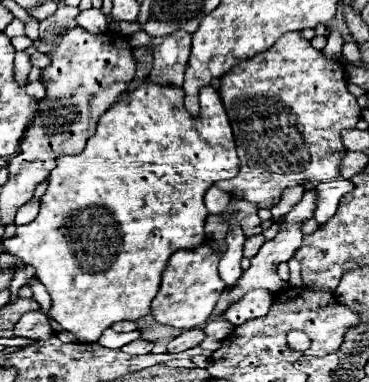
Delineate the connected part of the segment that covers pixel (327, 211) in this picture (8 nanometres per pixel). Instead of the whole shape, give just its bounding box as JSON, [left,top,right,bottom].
[313,178,353,224]

